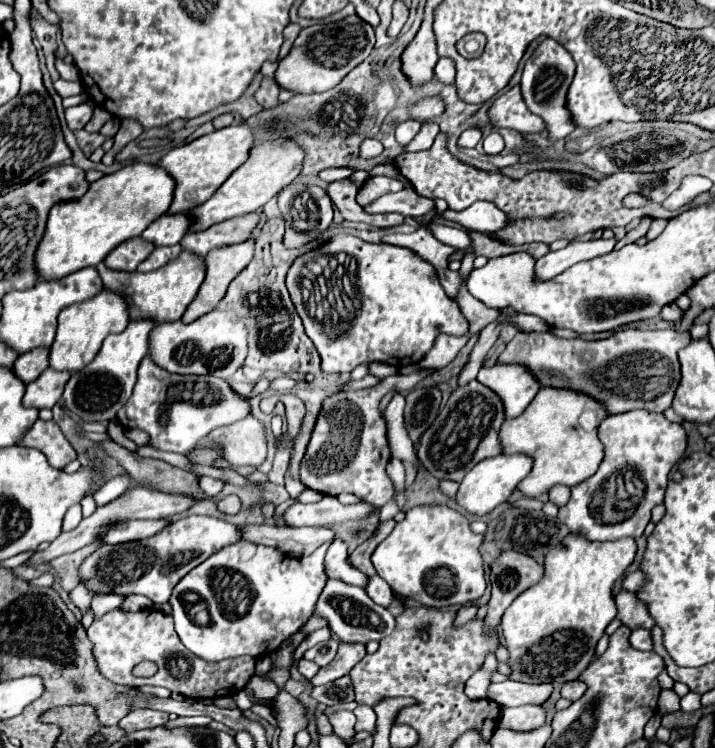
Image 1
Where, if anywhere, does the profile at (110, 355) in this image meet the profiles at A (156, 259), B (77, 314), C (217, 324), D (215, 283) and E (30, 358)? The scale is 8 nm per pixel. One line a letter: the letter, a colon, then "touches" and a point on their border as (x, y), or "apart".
A: apart
B: touches (100, 347)
C: touches (147, 339)
D: apart
E: apart

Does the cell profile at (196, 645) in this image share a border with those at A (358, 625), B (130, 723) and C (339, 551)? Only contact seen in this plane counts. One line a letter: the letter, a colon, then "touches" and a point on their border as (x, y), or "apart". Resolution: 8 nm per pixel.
A: touches (319, 596)
B: apart
C: touches (324, 561)

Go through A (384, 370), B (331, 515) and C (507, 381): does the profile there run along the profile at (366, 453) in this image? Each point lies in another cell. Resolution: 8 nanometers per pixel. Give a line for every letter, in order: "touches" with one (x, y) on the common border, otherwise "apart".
A: touches (389, 375)
B: touches (369, 503)
C: apart

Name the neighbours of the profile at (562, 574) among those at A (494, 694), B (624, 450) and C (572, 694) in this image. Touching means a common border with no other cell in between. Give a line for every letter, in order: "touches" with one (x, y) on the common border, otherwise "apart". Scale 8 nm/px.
A: touches (529, 683)
B: touches (600, 540)
C: touches (571, 681)

